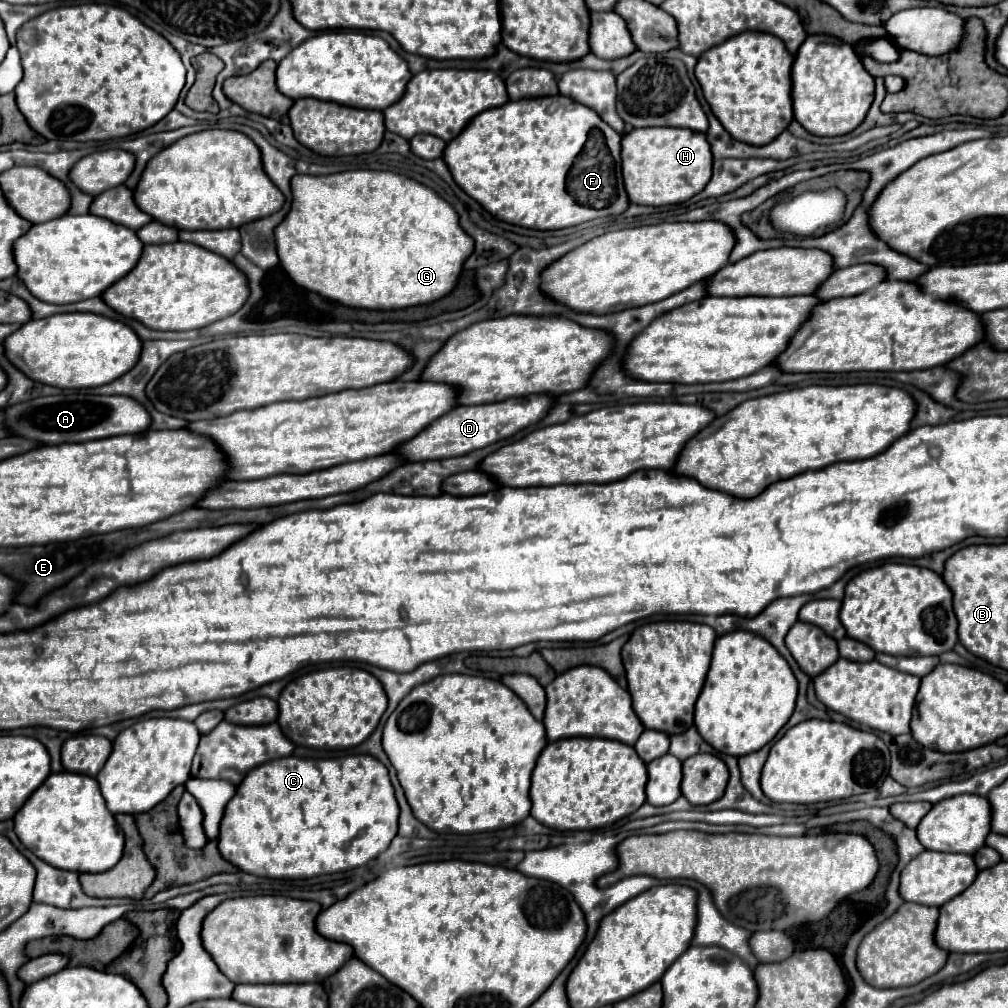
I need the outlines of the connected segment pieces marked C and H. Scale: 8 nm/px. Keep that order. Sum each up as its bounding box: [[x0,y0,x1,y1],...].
[[219,755,399,879],[621,127,713,205]]

